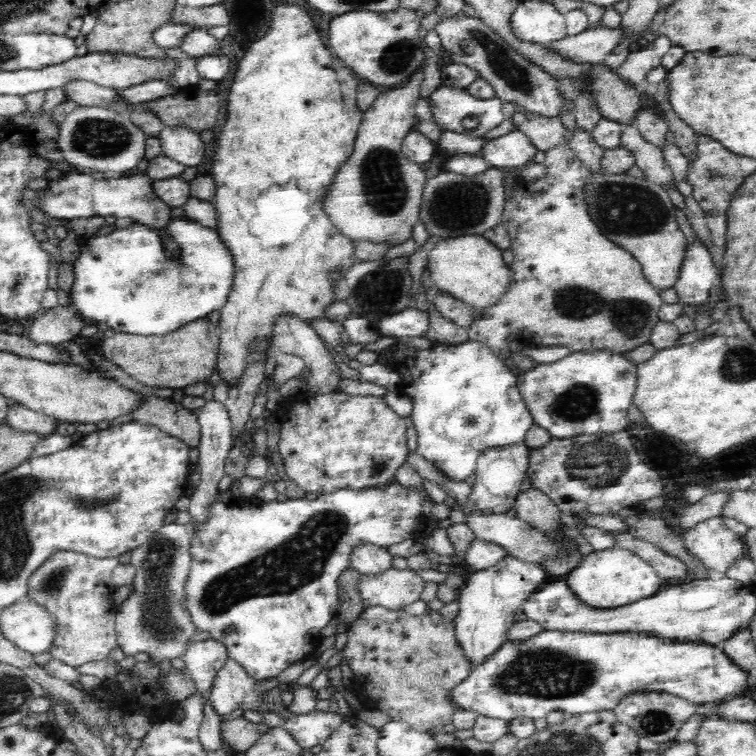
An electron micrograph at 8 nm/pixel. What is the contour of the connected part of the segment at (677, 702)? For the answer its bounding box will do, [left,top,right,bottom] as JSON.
[613,690,696,743]

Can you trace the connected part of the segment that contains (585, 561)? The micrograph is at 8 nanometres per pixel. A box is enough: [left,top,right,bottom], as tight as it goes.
[566,547,665,610]

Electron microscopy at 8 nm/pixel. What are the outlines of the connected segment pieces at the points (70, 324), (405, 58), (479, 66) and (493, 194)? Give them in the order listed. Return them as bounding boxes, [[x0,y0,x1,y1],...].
[[26,305,87,343],[328,8,428,90],[433,11,560,118],[419,167,504,240]]

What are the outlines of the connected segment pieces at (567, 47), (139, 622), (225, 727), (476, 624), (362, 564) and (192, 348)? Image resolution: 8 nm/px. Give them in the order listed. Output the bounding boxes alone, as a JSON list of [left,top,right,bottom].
[[544,26,620,65],[116,522,196,663],[220,715,259,751],[452,555,548,672],[349,541,392,574],[100,317,219,389]]

